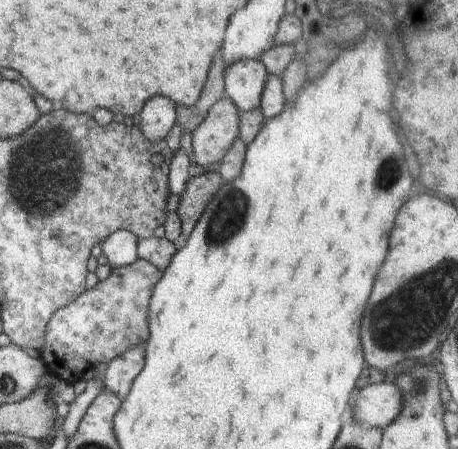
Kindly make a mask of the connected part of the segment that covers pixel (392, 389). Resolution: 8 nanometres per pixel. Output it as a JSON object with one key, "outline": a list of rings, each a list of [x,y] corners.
{"outline":[[[386,381],[375,384],[368,384],[355,391],[353,396],[355,399],[351,403],[353,415],[355,419],[364,426],[372,426],[373,428],[386,429],[396,419],[398,412],[401,410],[401,393],[396,384]]]}

